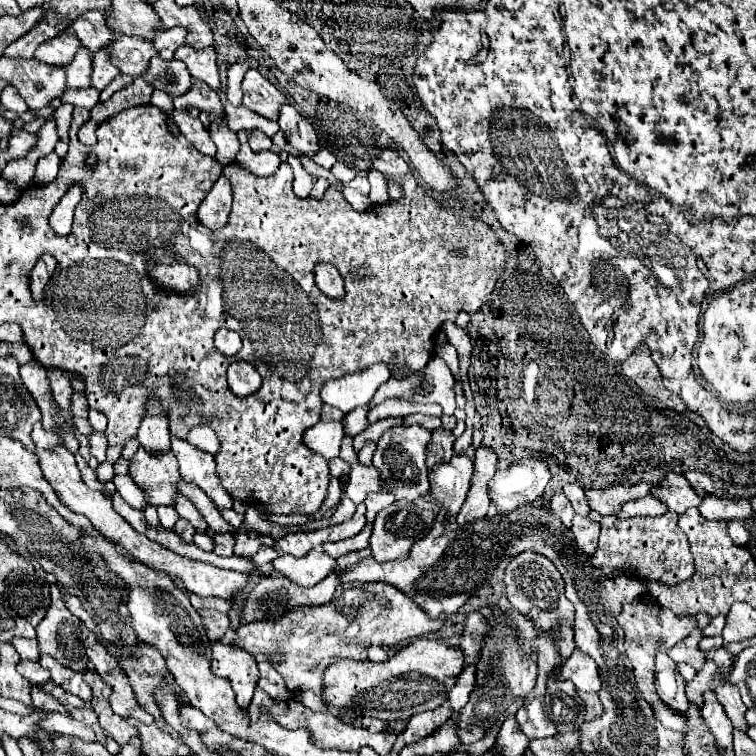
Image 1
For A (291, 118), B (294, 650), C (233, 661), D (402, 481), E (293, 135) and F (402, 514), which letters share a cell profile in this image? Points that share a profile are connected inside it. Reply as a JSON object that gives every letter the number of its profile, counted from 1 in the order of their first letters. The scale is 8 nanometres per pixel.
{"A":1,"B":2,"C":3,"D":4,"E":1,"F":5}

